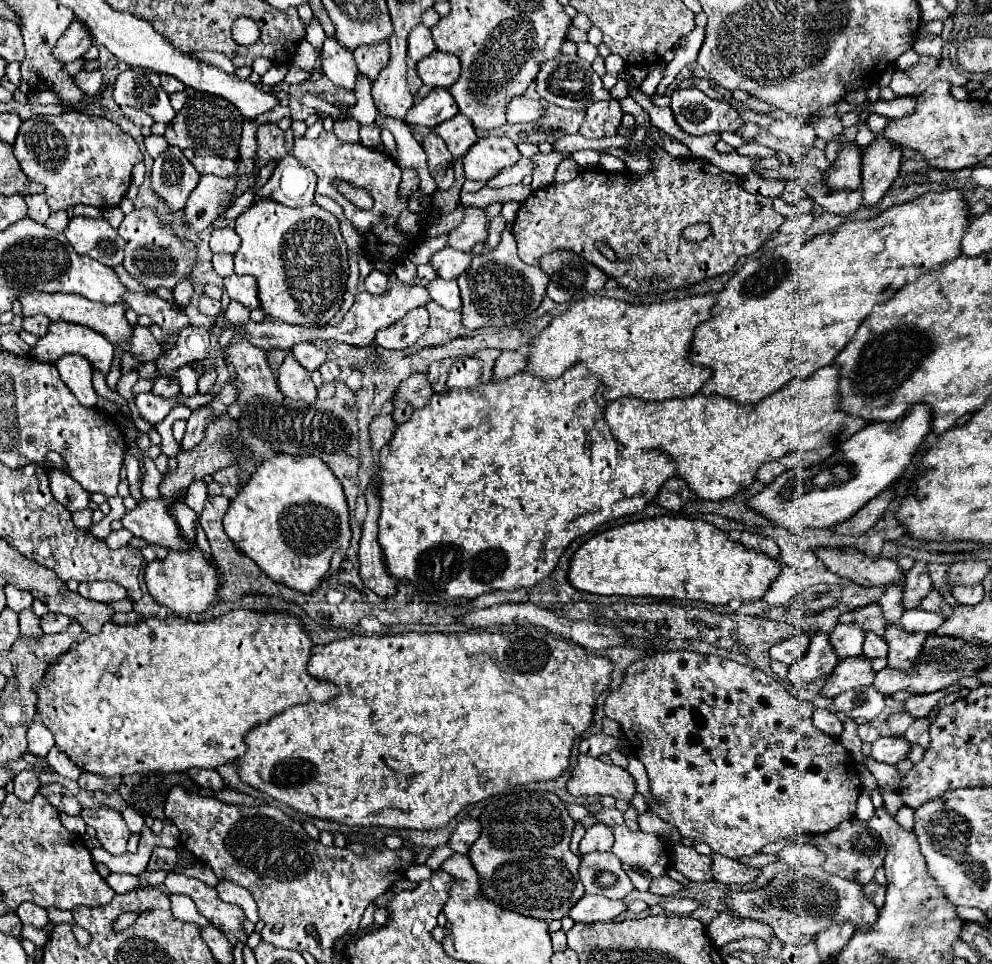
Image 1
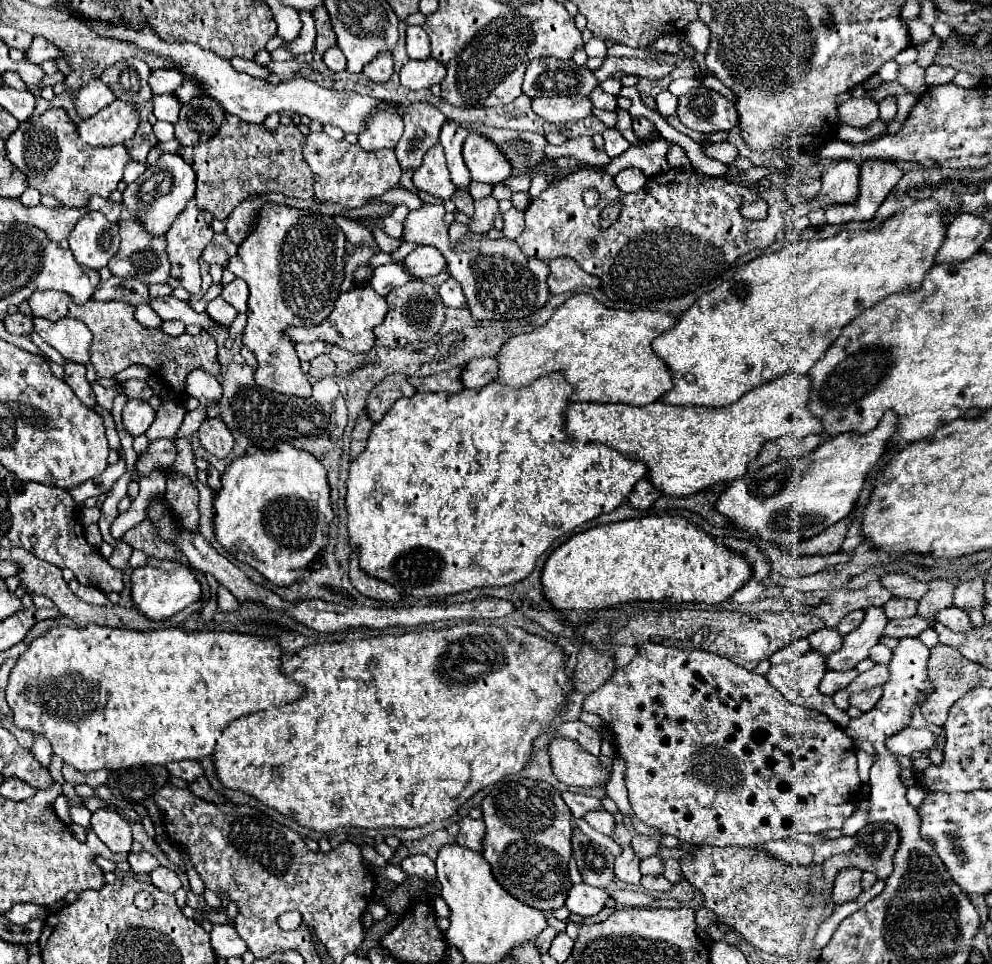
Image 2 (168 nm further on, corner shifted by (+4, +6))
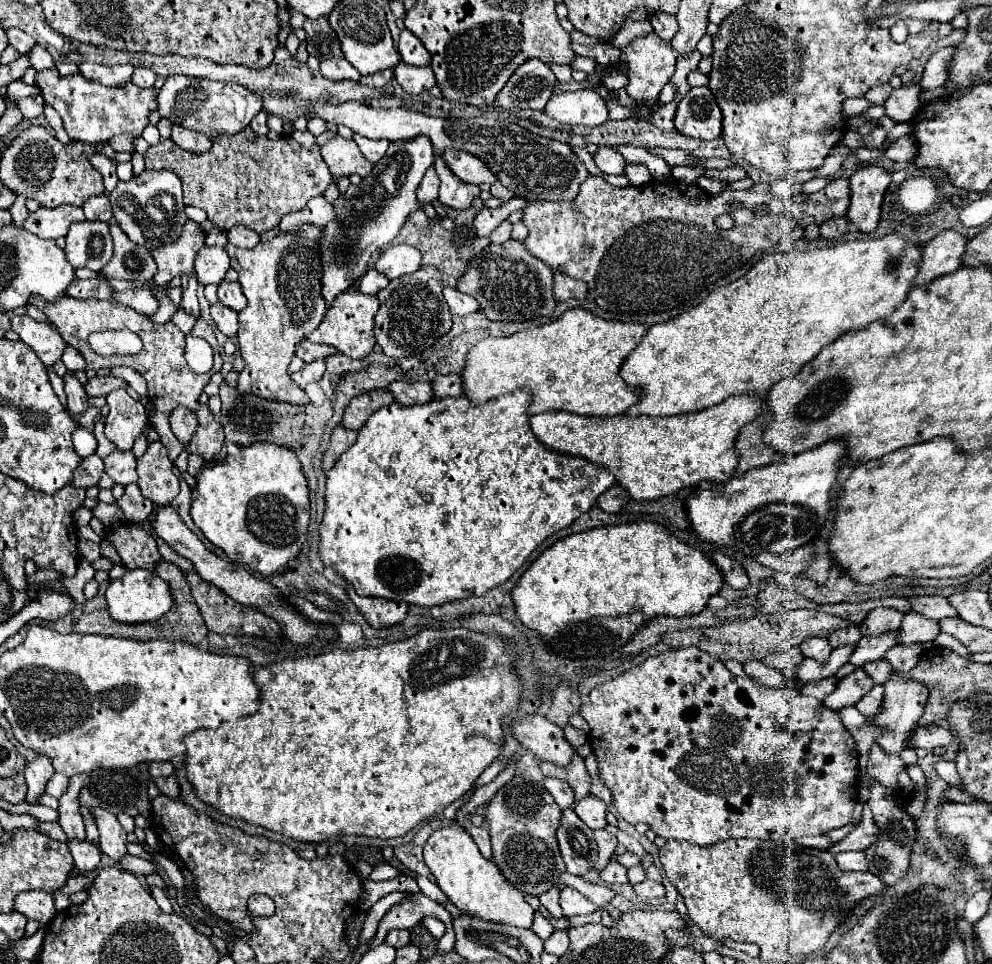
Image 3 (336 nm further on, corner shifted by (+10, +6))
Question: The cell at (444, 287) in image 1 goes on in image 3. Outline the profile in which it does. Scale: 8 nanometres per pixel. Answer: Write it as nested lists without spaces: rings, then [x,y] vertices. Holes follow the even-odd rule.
[[[445,287],[443,297],[445,297],[445,301],[447,301],[453,315],[469,315],[469,313],[479,311],[477,299],[473,299],[467,293],[461,293],[461,291],[453,289],[453,287]]]

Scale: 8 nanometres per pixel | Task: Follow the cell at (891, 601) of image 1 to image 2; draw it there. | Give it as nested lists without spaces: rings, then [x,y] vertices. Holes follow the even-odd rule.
[[[869,607],[865,611],[865,619],[863,625],[859,627],[859,631],[851,633],[845,637],[843,641],[843,649],[839,649],[837,653],[827,657],[829,669],[853,669],[859,661],[869,657],[869,651],[873,645],[879,643],[881,635],[883,635],[883,627],[889,623],[883,607]]]

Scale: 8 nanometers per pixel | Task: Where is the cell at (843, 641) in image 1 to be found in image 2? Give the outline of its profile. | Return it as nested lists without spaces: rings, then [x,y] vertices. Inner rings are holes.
[[[823,627],[821,631],[811,633],[807,639],[809,639],[813,649],[825,651],[825,655],[831,655],[831,653],[839,651],[841,645],[843,645],[843,635],[839,635],[837,629],[829,629],[829,627]]]

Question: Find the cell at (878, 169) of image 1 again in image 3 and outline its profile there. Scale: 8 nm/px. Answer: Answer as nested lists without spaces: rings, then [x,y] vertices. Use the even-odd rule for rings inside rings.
[[[875,165],[857,169],[849,179],[851,205],[847,219],[855,223],[861,233],[871,233],[879,225],[883,195],[891,183],[891,175]]]

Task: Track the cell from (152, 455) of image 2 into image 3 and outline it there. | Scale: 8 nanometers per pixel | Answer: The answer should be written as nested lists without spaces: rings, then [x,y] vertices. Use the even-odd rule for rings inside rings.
[[[113,451],[105,459],[105,473],[119,485],[129,485],[137,481],[137,471],[135,471],[135,457],[131,451],[121,453]]]

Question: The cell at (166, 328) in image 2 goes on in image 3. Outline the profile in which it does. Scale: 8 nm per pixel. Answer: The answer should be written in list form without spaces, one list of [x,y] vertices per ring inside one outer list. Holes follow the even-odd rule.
[[[177,311],[175,315],[173,315],[173,319],[171,319],[183,333],[189,333],[191,331],[191,327],[197,323],[197,317],[195,315],[191,315],[191,313],[185,313],[185,311]]]

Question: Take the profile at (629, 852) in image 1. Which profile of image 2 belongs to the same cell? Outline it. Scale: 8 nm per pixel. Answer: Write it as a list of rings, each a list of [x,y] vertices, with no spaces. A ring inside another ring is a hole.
[[[625,845],[621,855],[615,859],[617,879],[621,879],[623,883],[629,883],[629,885],[639,885],[639,881],[641,881],[639,863],[641,863],[641,859],[635,855],[631,845]]]

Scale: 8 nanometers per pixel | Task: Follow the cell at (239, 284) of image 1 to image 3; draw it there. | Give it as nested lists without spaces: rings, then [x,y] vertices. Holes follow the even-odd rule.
[[[223,281],[219,285],[219,301],[223,305],[231,307],[233,311],[241,311],[241,309],[247,307],[247,299],[245,299],[239,283],[227,283],[227,281]]]

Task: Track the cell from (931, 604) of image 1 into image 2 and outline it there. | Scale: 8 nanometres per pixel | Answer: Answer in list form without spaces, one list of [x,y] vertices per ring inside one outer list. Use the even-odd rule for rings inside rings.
[[[955,605],[937,611],[937,613],[935,613],[935,619],[937,619],[939,623],[947,625],[947,627],[953,629],[953,631],[965,631],[967,627],[971,627],[971,621],[969,621],[967,613],[965,613],[963,609],[955,607]]]

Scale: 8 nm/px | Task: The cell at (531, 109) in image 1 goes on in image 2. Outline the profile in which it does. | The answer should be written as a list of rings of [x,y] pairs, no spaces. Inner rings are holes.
[[[537,97],[533,99],[533,111],[551,121],[551,123],[567,123],[567,121],[579,121],[591,115],[591,101],[579,99],[579,97]]]

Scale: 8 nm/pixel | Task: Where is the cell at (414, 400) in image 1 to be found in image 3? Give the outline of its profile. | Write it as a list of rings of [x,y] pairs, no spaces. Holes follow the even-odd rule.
[[[377,389],[377,391],[369,391],[369,393],[363,393],[363,395],[357,395],[347,405],[341,425],[345,429],[359,431],[365,425],[365,421],[369,419],[371,413],[375,413],[377,409],[381,409],[385,405],[391,405],[391,403],[393,403],[393,397],[389,395],[387,389]]]

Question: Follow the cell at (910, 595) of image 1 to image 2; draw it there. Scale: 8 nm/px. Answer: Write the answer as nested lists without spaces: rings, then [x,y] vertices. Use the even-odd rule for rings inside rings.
[[[891,597],[885,603],[885,615],[889,619],[897,619],[897,617],[911,617],[917,613],[917,601],[915,599],[905,599],[905,597]]]

